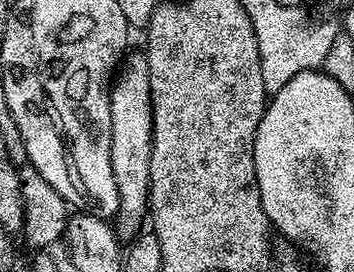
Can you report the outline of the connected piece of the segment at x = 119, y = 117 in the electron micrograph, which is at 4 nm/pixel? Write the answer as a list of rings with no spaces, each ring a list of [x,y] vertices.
[[[143,54],[127,56],[126,62],[119,68],[110,92],[110,133],[112,148],[110,149],[110,165],[114,169],[114,181],[118,185],[120,205],[119,214],[115,216],[114,227],[121,236],[132,237],[141,230],[140,222],[145,222],[145,212],[150,207],[150,157],[152,156],[152,98],[150,97],[150,73],[148,60]]]

